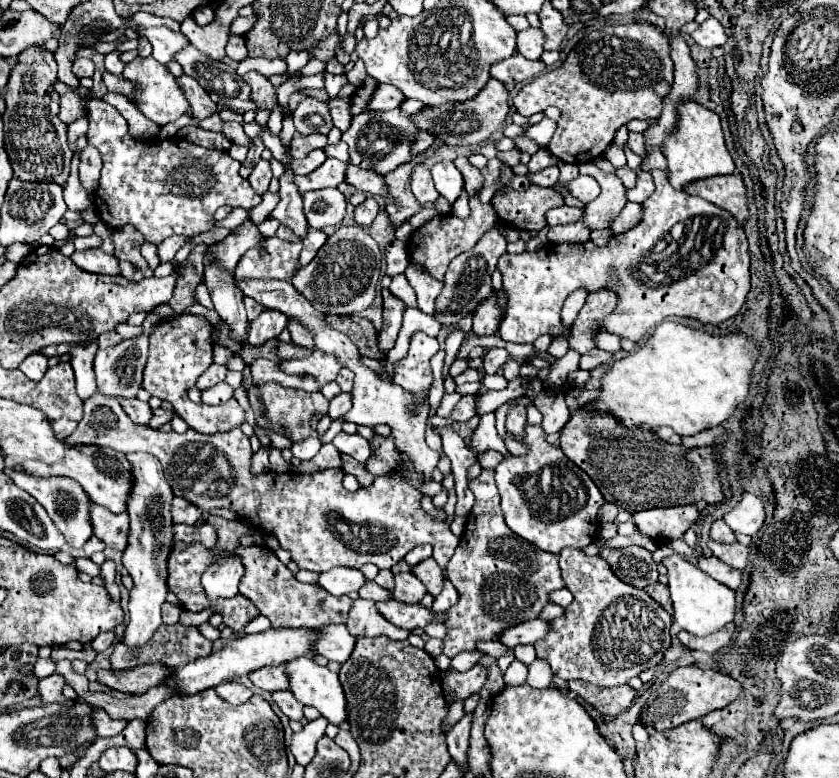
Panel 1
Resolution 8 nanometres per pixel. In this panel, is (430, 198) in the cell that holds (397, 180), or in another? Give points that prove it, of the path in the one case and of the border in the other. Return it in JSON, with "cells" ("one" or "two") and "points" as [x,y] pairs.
{"cells":"two","points":[[421,204],[418,203],[417,199],[414,198],[413,192],[411,191],[410,180],[414,168],[417,168],[418,164],[424,164]]}

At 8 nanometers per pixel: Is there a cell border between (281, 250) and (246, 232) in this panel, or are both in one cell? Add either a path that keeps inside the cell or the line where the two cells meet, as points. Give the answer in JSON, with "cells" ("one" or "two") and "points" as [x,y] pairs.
{"cells":"two","points":[[234,272],[241,257],[249,249],[254,249],[258,244],[261,244],[264,237]]}

